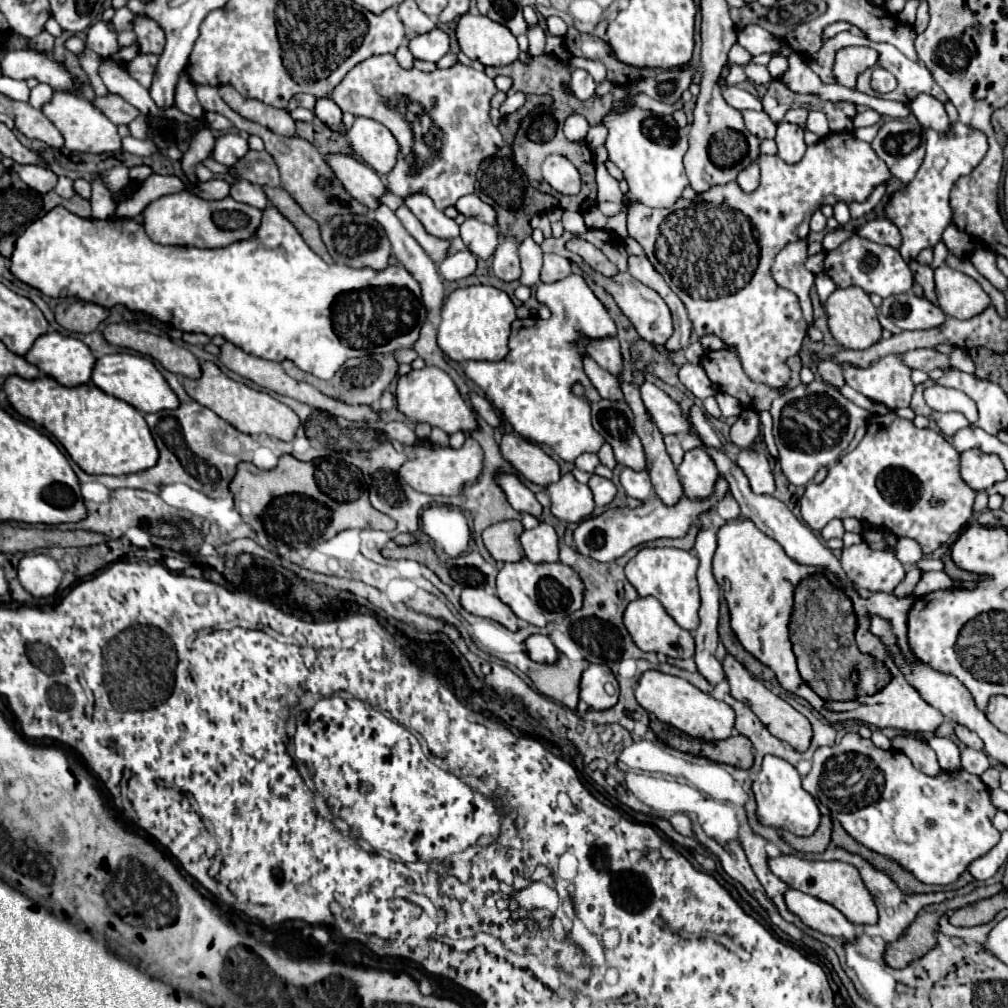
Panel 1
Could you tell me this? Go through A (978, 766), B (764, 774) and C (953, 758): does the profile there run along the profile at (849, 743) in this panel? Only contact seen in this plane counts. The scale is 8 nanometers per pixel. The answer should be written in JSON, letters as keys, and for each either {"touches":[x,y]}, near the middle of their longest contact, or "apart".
{"A":{"touches":[970,772]},"B":{"touches":[811,796]},"C":{"touches":[951,773]}}

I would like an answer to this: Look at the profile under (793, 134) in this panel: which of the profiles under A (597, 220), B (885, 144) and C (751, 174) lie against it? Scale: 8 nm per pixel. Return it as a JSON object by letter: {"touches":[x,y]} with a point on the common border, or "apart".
{"A":"apart","B":"apart","C":"apart"}

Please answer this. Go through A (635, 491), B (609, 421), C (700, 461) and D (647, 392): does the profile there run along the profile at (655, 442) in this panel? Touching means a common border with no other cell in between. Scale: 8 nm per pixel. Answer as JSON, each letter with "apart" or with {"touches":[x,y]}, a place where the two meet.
{"A":{"touches":[650,480]},"B":{"touches":[636,432]},"C":{"touches":[680,480]},"D":{"touches":[649,412]}}

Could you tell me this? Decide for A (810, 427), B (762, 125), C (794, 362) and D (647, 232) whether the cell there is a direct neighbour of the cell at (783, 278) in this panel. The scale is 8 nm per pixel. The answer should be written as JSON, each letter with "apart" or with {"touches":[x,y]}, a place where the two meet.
{"A":"apart","B":"apart","C":"apart","D":{"touches":[787,288]}}

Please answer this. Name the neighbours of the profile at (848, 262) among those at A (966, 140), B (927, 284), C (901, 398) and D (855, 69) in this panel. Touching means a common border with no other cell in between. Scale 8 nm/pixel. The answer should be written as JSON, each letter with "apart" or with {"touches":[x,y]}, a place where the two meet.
{"A":{"touches":[902,258]},"B":{"touches":[912,272]},"C":"apart","D":"apart"}

